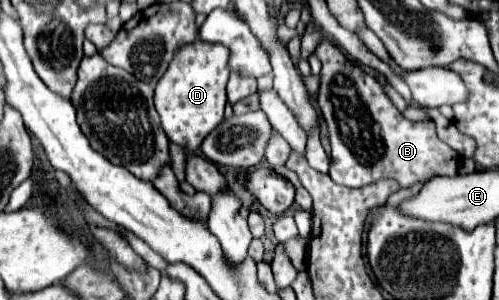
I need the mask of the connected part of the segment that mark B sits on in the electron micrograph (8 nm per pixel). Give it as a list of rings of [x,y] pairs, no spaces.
[[[323,41],[315,55],[323,63],[319,109],[329,127],[331,169],[335,183],[345,187],[365,187],[379,179],[395,179],[401,187],[411,187],[437,175],[453,177],[459,171],[459,153],[437,137],[433,121],[409,121],[391,103],[381,83],[347,59],[331,41]]]

